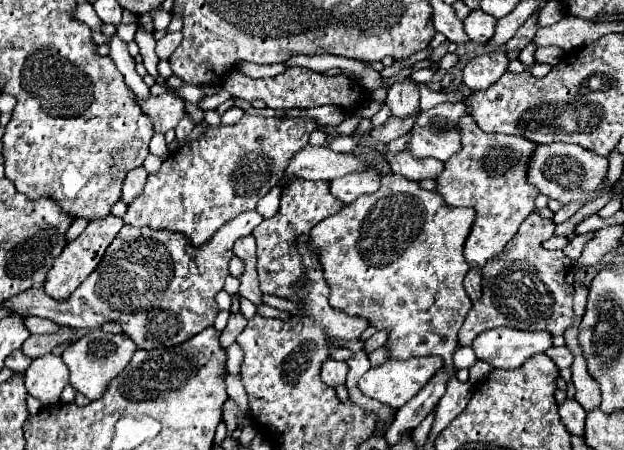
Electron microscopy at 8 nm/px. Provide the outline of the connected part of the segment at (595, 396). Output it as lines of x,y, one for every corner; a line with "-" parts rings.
577,326
571,328
567,332
567,346
571,346
573,354
575,354
575,362
571,366
571,372
573,372
573,384
577,388
577,396
575,400
585,408
585,410
591,410
595,406
599,406
601,402
601,392
599,392
599,384
595,382
595,378
587,372
587,366
585,366
585,358
579,350
579,342
577,342

